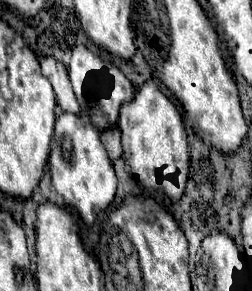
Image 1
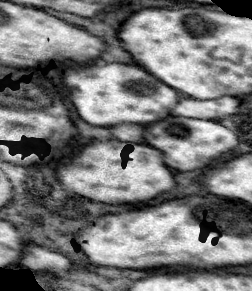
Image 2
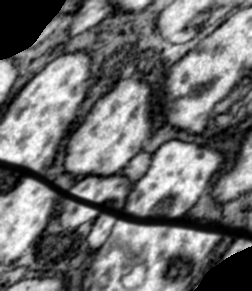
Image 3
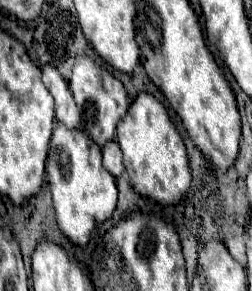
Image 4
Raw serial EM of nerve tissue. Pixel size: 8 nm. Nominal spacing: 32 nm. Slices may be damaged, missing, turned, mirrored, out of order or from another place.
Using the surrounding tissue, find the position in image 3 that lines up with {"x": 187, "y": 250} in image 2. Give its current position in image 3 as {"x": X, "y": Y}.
{"x": 1, "y": 142}

